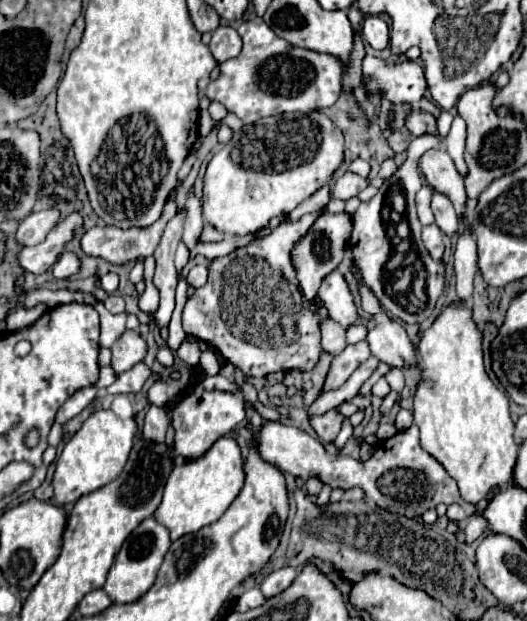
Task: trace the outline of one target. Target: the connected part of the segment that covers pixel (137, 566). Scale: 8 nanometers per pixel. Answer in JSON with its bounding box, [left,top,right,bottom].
[103,516,171,604]

